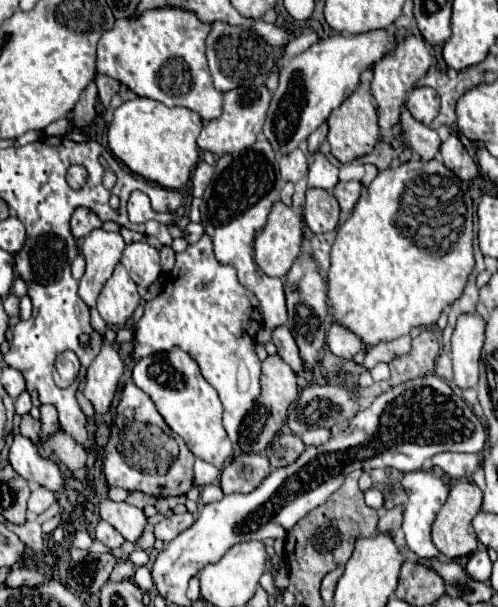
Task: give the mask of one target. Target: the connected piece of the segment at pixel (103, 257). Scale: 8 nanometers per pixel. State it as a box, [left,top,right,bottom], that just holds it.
[78,228,124,308]

